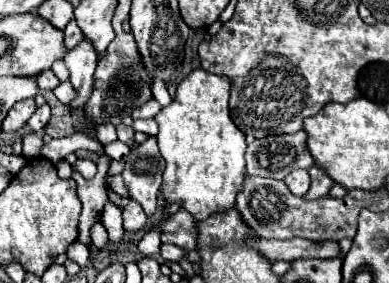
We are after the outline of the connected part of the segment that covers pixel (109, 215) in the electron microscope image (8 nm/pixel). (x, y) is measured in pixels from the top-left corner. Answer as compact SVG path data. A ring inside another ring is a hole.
M107 202L107 206L103 208L103 214L101 214L101 224L107 228L109 240L113 244L119 244L123 240L123 234L125 234L123 218L121 218L121 210L115 204Z

